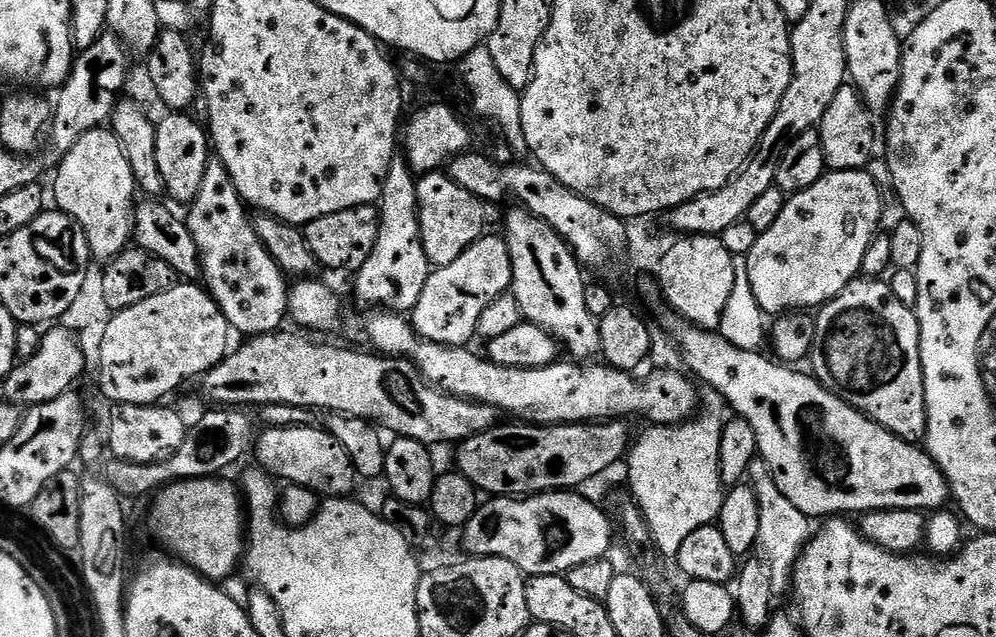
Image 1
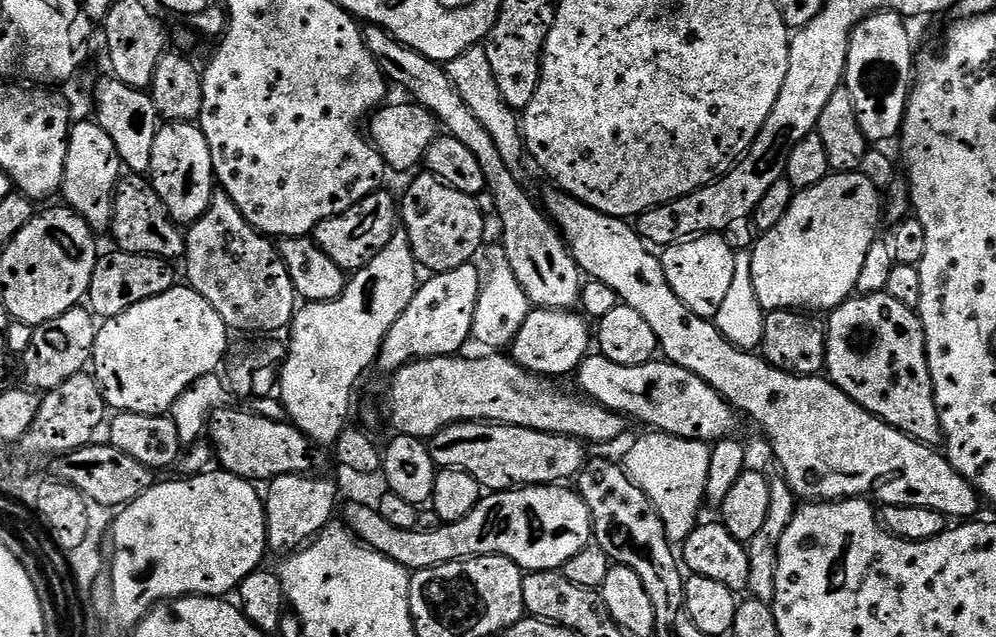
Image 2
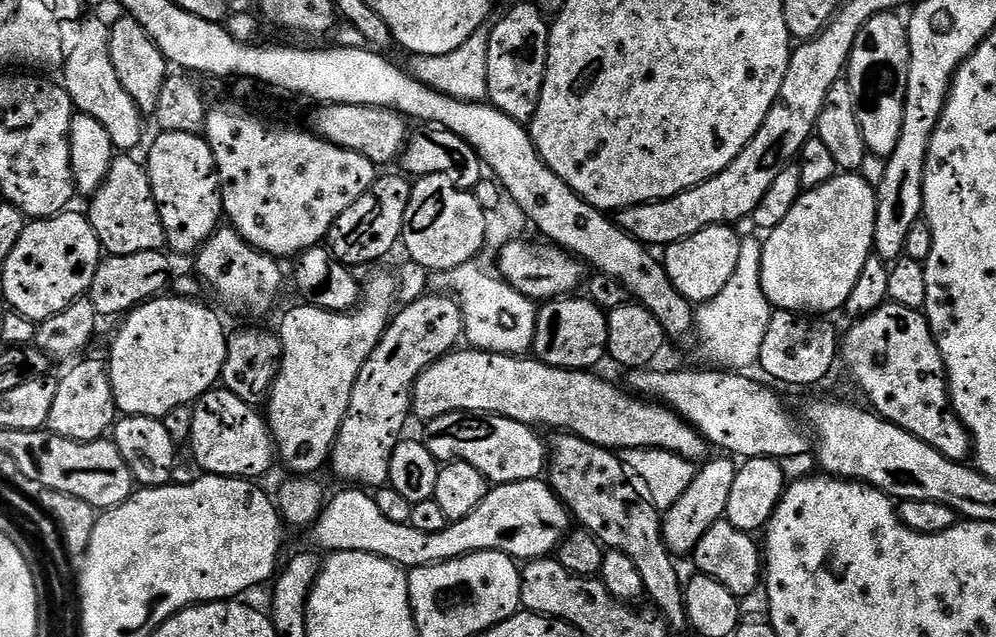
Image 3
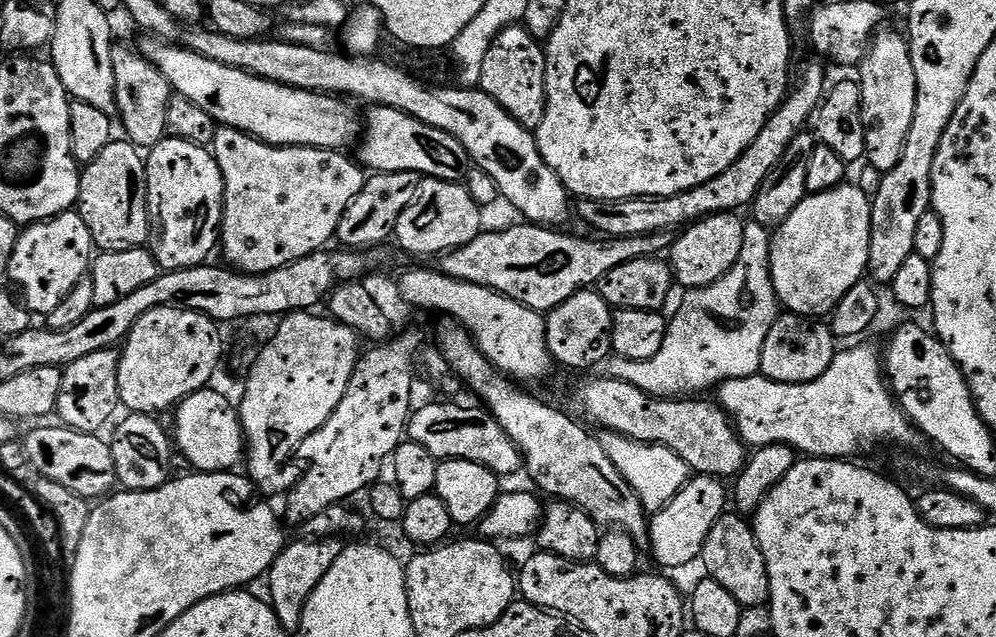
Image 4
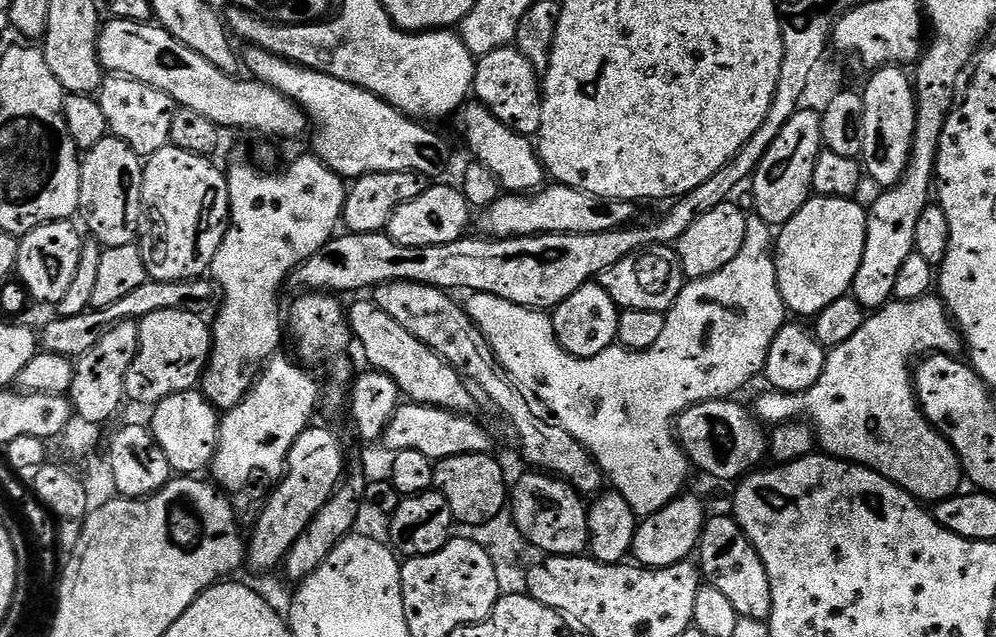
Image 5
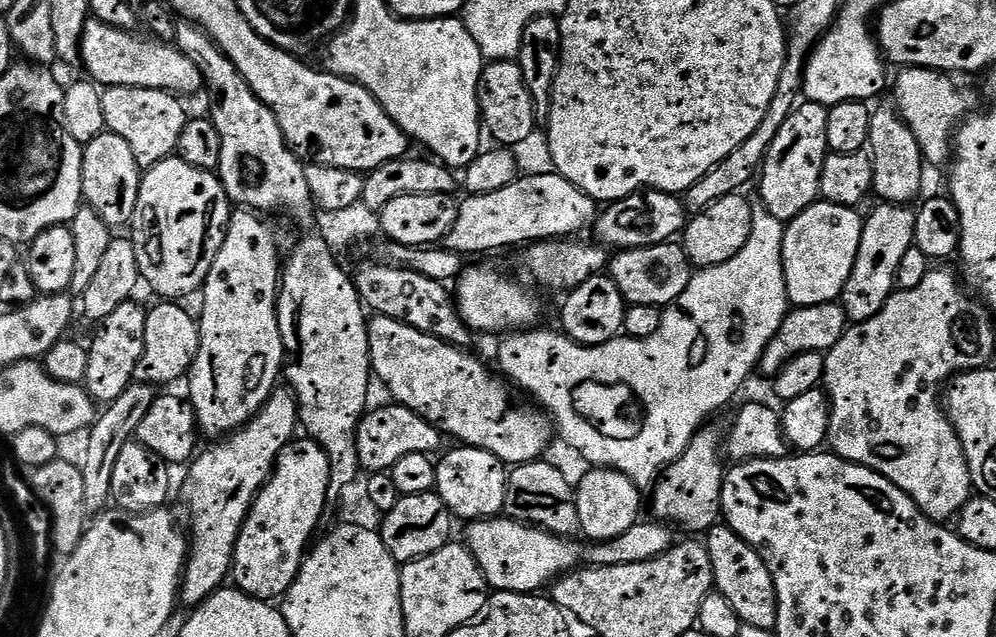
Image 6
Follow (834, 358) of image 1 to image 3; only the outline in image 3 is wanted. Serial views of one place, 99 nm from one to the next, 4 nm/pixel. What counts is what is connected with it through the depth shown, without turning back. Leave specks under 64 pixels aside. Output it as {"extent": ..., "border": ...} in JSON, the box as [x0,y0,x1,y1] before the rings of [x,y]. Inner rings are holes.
{"extent":[842,302,973,461],"border":[[[885,302],[878,310],[874,310],[868,316],[859,317],[853,324],[856,325],[842,336],[842,364],[844,360],[849,374],[856,379],[857,386],[864,391],[865,398],[873,404],[869,405],[876,415],[883,416],[902,430],[914,434],[946,458],[967,461],[973,455],[972,436],[952,411],[948,398],[944,359],[938,350],[936,339],[933,338],[928,325],[928,318],[923,311],[915,312],[906,306]]]}

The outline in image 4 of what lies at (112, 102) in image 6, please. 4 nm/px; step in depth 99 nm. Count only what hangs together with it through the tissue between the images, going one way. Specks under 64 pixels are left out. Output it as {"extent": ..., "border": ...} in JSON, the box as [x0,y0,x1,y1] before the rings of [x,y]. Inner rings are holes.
{"extent":[112,46,174,150],"border":[[[120,46],[112,49],[114,66],[114,90],[116,91],[116,112],[118,120],[124,123],[123,135],[141,150],[150,150],[165,139],[166,110],[174,95],[166,78],[139,51]]]}

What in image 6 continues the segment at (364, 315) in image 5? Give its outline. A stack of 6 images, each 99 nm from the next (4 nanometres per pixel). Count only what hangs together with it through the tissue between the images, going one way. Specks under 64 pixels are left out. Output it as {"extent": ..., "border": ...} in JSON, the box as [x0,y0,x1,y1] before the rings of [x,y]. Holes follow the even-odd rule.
{"extent":[367,315,554,466],"border":[[[373,315],[367,323],[371,371],[377,381],[380,379],[388,387],[392,395],[389,397],[395,403],[414,410],[414,414],[435,424],[441,433],[448,435],[449,432],[461,445],[493,452],[505,466],[529,464],[545,455],[552,436],[554,440],[553,421],[543,411],[519,408],[508,393],[509,385],[499,375],[492,376],[491,370],[478,357],[471,356],[471,351],[456,348],[422,330],[414,330],[414,326],[406,326],[394,318]]]}

